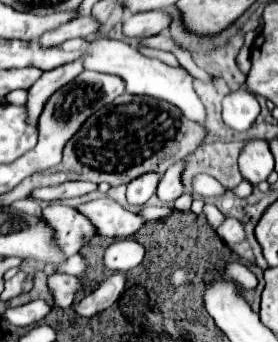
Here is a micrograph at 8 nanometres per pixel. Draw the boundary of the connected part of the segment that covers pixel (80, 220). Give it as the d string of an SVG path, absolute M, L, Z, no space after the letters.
M54 203L48 205L42 213L46 223L54 229L56 243L66 255L78 253L84 245L92 241L92 237L98 235L96 225L74 207Z

